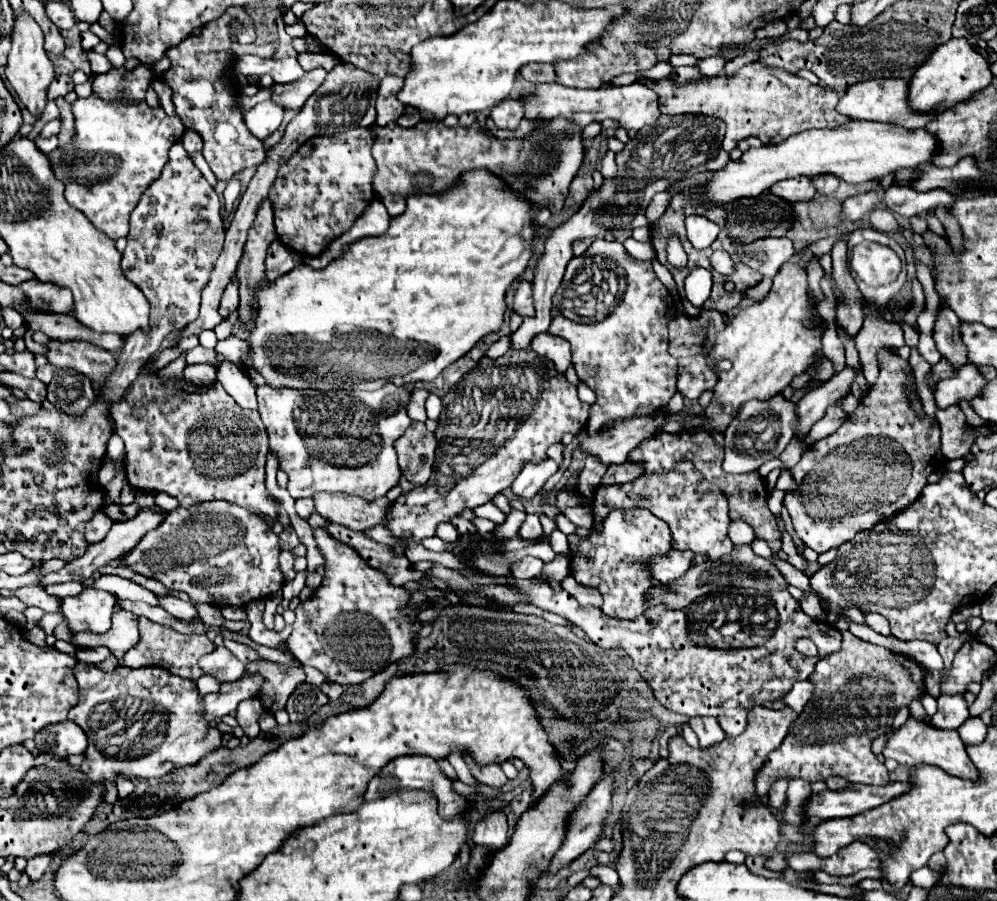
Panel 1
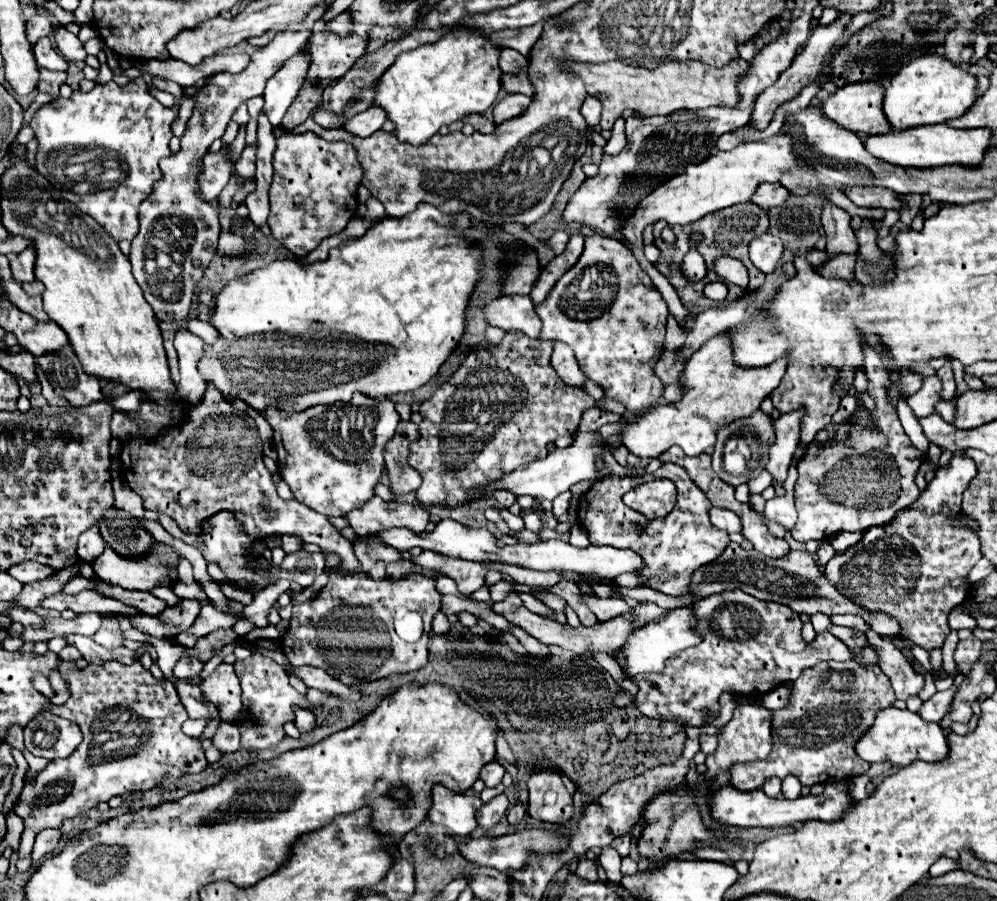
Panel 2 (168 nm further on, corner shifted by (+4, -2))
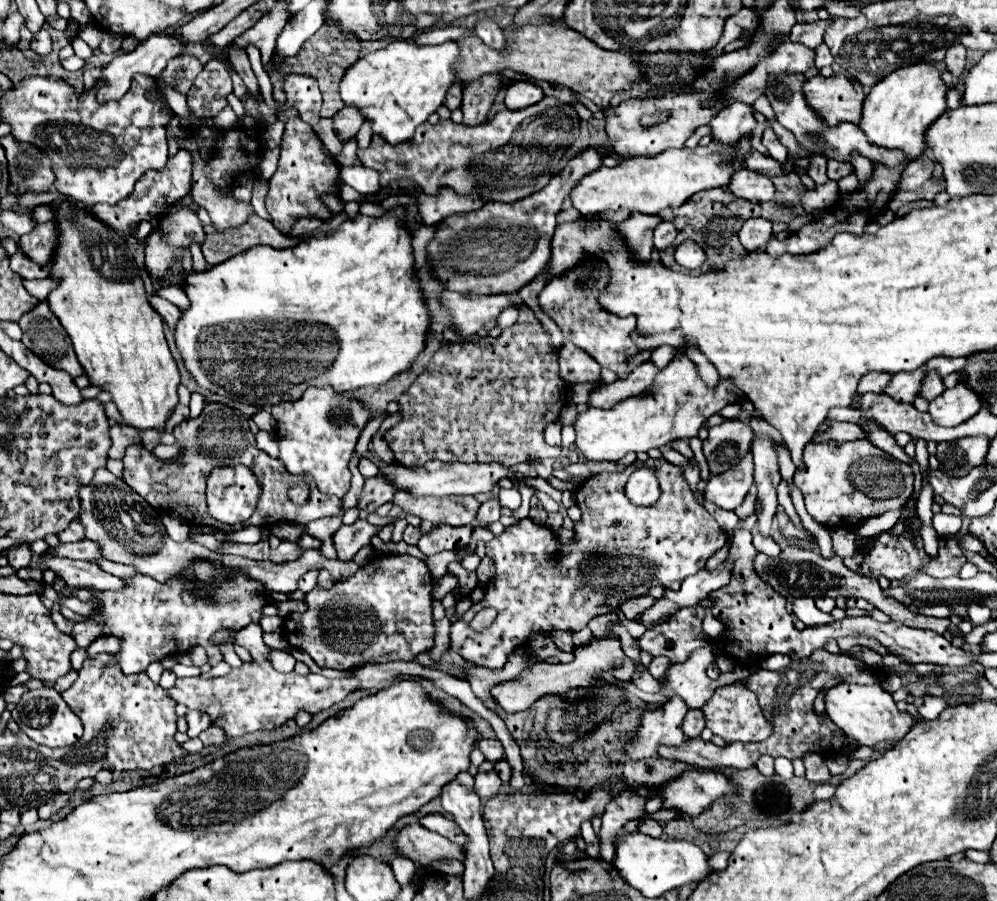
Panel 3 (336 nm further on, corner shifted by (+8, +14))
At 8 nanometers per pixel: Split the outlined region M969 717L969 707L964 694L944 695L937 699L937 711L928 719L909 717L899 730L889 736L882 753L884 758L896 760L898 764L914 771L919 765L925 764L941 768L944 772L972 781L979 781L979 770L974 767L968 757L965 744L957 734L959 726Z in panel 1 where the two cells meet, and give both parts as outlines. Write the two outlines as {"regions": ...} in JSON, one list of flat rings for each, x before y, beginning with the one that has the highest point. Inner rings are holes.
{"regions":[[[964,694,944,695,937,699,937,711,928,718,930,726,936,729,957,730,969,717,969,707]],[[909,717,899,730,889,736,882,753,884,758,896,760,898,764,914,771,919,765,925,764,941,768,944,772,972,781,979,781,979,770,974,767,968,757,965,744,962,743,957,730,936,729,930,726,928,719]]]}

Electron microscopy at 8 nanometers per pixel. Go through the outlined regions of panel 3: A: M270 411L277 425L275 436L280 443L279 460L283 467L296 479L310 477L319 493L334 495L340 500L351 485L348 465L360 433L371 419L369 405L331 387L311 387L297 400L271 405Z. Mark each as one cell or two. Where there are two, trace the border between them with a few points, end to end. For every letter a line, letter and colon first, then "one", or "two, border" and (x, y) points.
A: one

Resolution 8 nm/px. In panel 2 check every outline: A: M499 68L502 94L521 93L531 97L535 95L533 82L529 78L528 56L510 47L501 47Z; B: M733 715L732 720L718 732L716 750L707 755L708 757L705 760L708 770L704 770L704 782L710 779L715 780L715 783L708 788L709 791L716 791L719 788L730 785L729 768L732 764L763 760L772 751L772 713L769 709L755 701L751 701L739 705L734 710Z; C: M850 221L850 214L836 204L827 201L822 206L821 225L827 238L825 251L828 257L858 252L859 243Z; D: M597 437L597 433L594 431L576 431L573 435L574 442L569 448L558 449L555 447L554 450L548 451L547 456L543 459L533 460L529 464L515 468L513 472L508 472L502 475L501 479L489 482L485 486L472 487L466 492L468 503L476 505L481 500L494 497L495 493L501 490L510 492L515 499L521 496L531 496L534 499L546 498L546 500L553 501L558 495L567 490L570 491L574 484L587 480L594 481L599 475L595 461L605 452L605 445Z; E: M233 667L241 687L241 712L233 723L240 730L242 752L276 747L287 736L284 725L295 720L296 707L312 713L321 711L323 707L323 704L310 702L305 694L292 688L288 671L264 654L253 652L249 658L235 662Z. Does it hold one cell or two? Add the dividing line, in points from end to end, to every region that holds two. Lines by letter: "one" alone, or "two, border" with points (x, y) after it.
A: two, border (527, 61), (517, 71), (501, 73)
B: one
C: one
D: one
E: one

